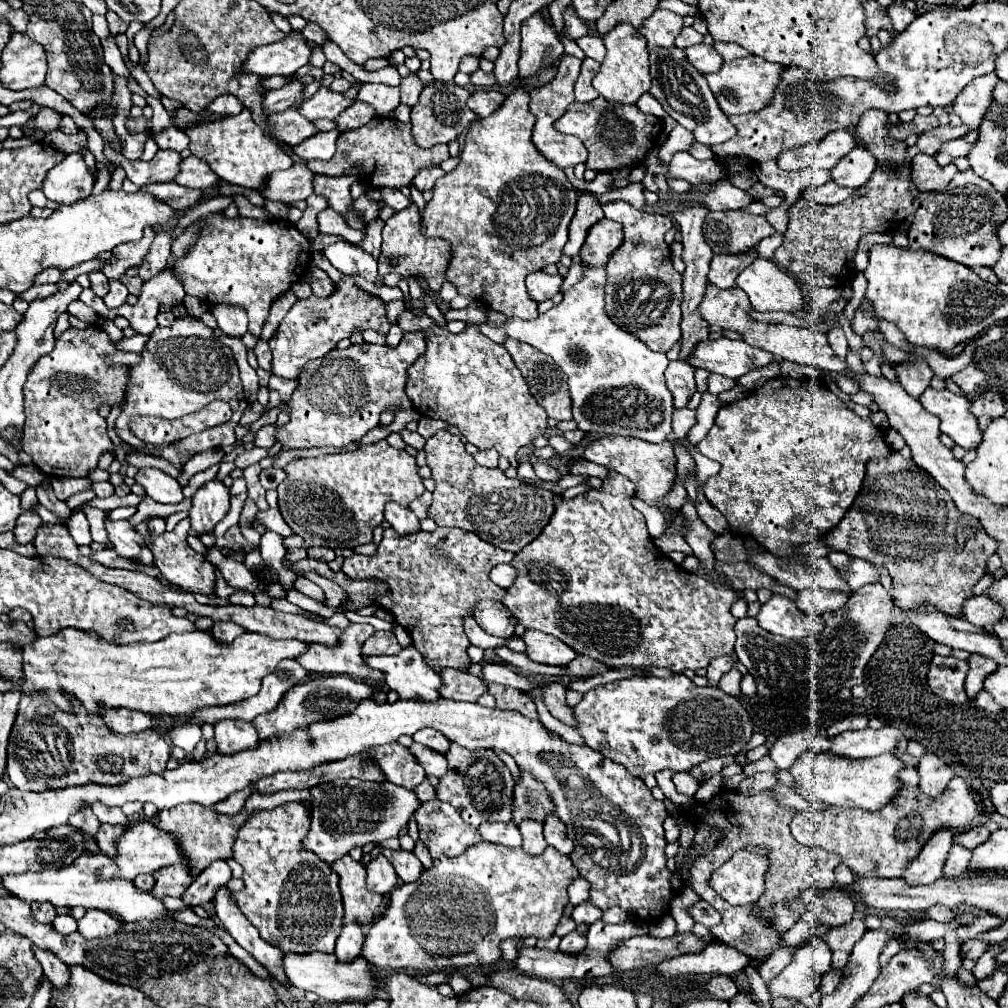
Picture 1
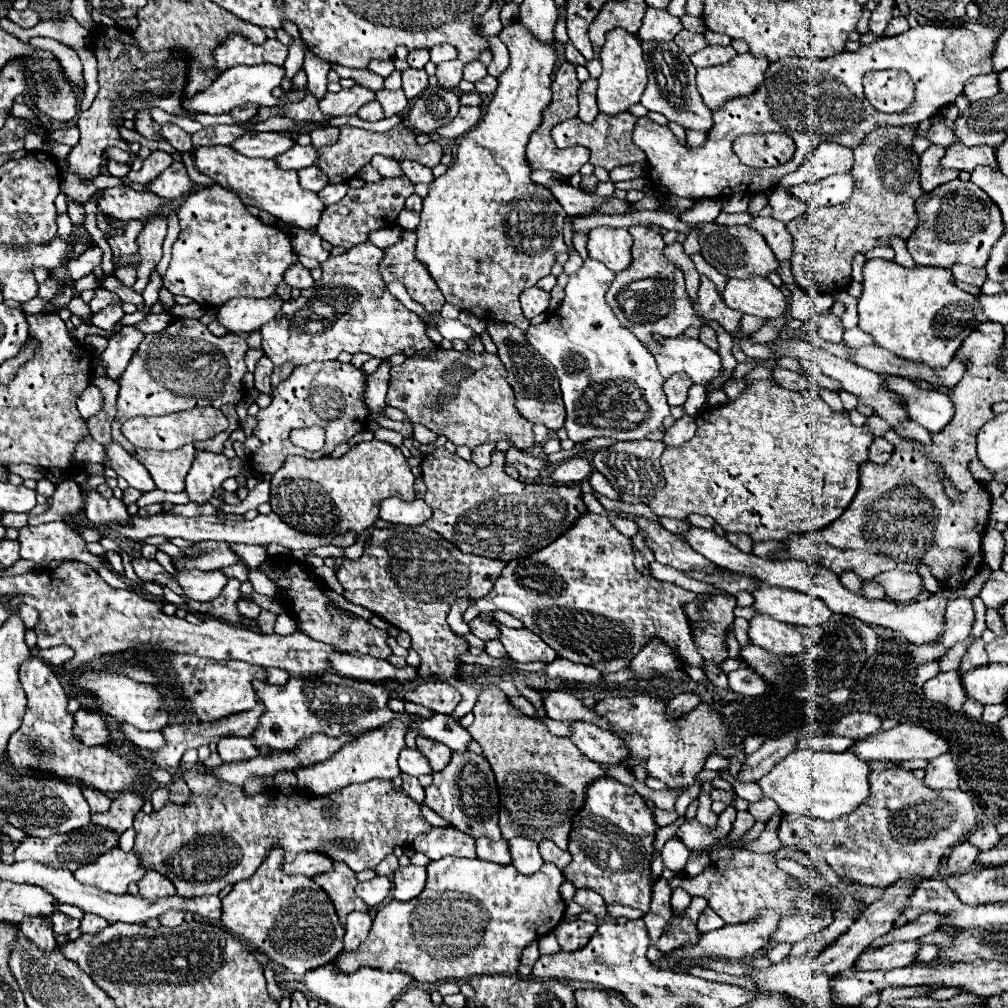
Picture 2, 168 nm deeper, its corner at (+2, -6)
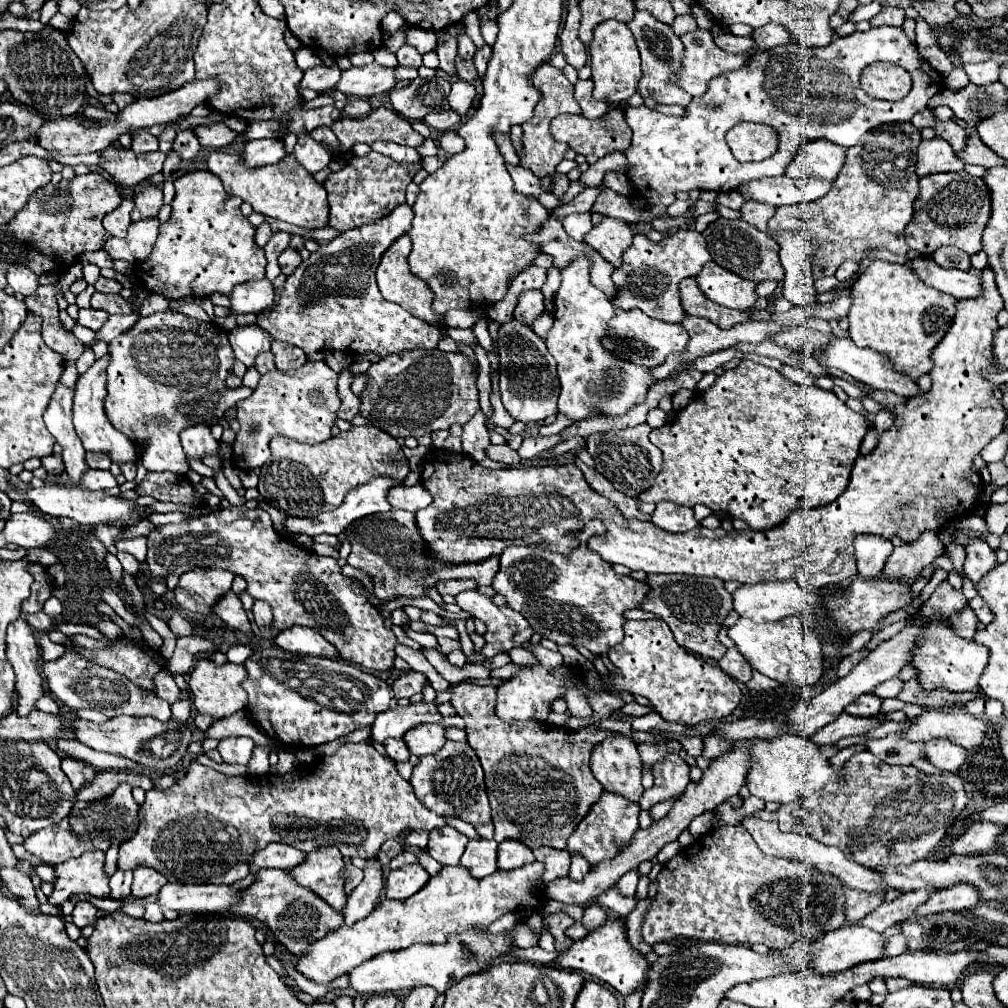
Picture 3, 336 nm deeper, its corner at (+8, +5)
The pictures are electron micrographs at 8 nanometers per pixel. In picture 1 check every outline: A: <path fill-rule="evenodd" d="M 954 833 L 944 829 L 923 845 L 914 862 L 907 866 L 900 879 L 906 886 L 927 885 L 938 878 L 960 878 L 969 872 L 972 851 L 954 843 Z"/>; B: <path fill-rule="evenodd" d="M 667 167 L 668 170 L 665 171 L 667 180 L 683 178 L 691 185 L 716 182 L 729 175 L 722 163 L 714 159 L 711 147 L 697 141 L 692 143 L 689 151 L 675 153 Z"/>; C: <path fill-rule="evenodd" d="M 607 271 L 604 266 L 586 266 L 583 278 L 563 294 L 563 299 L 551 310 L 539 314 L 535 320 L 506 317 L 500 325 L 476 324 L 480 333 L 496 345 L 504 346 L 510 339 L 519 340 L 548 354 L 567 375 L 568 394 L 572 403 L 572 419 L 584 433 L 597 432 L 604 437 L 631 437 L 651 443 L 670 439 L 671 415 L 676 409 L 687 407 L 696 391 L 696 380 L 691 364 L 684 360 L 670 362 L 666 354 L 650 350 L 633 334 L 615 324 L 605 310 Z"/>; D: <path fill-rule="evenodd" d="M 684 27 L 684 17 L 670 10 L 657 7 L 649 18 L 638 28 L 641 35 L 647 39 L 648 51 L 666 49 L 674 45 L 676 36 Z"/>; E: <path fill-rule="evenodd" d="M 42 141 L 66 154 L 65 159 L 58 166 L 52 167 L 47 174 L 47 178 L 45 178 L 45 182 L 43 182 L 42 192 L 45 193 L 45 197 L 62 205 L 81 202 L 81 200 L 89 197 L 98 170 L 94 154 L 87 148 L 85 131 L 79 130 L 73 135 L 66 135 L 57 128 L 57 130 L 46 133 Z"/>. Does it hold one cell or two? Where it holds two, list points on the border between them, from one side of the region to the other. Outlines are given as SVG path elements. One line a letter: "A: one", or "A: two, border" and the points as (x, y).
A: two, border (953, 842), (944, 861), (942, 868), (943, 876)
B: two, border (687, 151), (699, 160), (713, 159)
C: two, border (669, 361), (663, 374), (666, 386), (673, 400), (673, 405), (676, 408)
D: one
E: two, border (66, 155), (76, 151), (82, 156), (84, 162), (92, 171), (96, 169)

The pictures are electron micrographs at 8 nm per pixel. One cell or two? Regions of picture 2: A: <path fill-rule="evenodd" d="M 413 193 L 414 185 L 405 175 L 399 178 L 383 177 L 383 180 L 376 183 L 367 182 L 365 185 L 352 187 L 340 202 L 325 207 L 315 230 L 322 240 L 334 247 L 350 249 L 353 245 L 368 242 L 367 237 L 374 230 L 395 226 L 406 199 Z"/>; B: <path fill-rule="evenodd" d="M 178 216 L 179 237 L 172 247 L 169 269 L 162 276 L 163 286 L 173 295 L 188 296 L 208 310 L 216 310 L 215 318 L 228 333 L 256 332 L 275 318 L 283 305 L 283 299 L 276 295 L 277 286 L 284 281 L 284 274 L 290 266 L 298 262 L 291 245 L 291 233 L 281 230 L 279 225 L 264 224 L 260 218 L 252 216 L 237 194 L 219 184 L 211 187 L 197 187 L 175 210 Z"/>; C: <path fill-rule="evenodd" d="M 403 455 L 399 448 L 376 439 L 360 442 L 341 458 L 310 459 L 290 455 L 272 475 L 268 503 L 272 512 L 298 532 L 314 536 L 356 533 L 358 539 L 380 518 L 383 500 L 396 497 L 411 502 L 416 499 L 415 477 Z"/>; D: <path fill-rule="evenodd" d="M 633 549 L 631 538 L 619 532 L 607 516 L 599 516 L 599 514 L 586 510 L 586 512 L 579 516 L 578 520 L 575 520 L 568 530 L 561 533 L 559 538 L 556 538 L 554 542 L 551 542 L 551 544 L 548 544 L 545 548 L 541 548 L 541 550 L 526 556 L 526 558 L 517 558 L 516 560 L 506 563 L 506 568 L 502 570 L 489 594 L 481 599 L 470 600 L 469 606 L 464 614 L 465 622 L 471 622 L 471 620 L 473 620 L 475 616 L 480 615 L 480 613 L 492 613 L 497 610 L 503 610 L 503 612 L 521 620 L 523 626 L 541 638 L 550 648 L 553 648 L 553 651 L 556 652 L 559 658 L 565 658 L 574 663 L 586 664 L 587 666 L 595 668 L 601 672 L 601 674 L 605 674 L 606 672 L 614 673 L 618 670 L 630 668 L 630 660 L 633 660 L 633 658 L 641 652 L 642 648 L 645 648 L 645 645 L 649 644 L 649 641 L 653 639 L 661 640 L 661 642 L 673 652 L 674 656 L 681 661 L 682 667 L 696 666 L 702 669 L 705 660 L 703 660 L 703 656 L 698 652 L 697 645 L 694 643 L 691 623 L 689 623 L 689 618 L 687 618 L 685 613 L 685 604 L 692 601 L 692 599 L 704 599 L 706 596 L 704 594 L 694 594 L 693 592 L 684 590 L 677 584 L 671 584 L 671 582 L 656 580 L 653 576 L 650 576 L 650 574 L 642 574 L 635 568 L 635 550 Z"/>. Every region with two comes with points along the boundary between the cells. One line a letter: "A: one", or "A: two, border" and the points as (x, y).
A: one
B: two, border (275, 295), (259, 298), (237, 296), (228, 299), (214, 309)
C: one
D: one

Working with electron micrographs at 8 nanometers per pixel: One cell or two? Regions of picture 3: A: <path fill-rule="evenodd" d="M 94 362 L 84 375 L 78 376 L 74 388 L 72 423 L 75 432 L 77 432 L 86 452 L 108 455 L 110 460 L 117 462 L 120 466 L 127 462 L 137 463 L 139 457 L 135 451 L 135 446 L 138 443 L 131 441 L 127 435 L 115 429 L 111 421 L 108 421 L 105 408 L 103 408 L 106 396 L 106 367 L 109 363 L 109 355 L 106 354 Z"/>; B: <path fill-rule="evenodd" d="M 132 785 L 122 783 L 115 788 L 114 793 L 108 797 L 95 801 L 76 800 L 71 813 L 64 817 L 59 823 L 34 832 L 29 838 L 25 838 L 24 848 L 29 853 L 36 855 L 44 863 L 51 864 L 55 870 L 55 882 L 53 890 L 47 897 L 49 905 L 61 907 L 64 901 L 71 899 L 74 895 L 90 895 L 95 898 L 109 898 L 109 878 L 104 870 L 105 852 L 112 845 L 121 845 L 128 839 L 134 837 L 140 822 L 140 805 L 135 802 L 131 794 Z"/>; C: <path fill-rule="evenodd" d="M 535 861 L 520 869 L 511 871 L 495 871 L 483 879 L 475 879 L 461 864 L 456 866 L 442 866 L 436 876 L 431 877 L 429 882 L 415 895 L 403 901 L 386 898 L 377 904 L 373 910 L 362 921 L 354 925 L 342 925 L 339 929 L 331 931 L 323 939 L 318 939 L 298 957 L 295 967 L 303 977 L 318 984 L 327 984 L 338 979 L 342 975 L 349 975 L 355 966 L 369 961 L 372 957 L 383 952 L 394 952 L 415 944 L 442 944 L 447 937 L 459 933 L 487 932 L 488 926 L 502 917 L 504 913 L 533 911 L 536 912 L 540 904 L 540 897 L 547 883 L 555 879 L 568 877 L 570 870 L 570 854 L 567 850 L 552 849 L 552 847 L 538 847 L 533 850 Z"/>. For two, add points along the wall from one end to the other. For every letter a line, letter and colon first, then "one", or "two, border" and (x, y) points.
A: one
B: two, border (104, 853), (97, 849), (87, 850), (79, 856), (68, 858), (54, 866)
C: two, border (535, 860), (543, 866), (539, 878), (539, 889), (541, 891)

